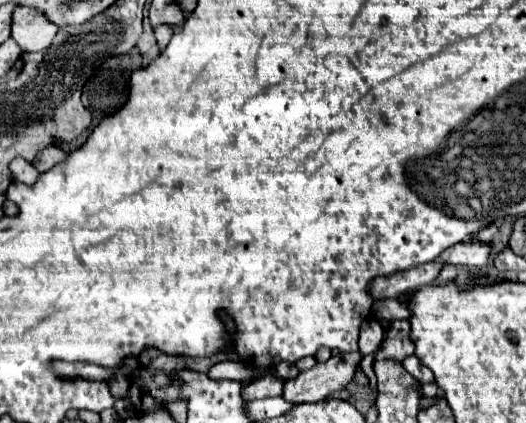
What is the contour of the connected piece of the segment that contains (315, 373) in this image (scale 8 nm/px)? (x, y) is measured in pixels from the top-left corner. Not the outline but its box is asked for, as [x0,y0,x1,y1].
[284,353,362,403]

